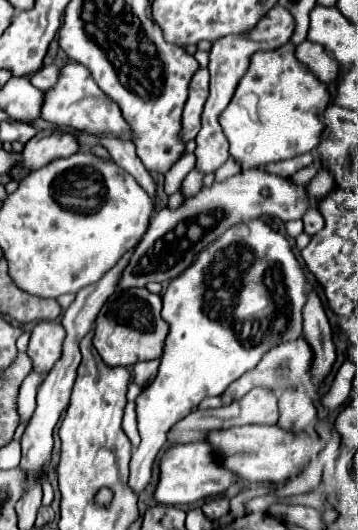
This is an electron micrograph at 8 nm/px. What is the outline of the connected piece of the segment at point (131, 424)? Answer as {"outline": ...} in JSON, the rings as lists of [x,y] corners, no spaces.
{"outline":[[[127,403],[125,417],[123,417],[123,431],[129,437],[133,449],[139,445],[139,431],[137,431],[137,415],[135,415],[135,403]]]}

